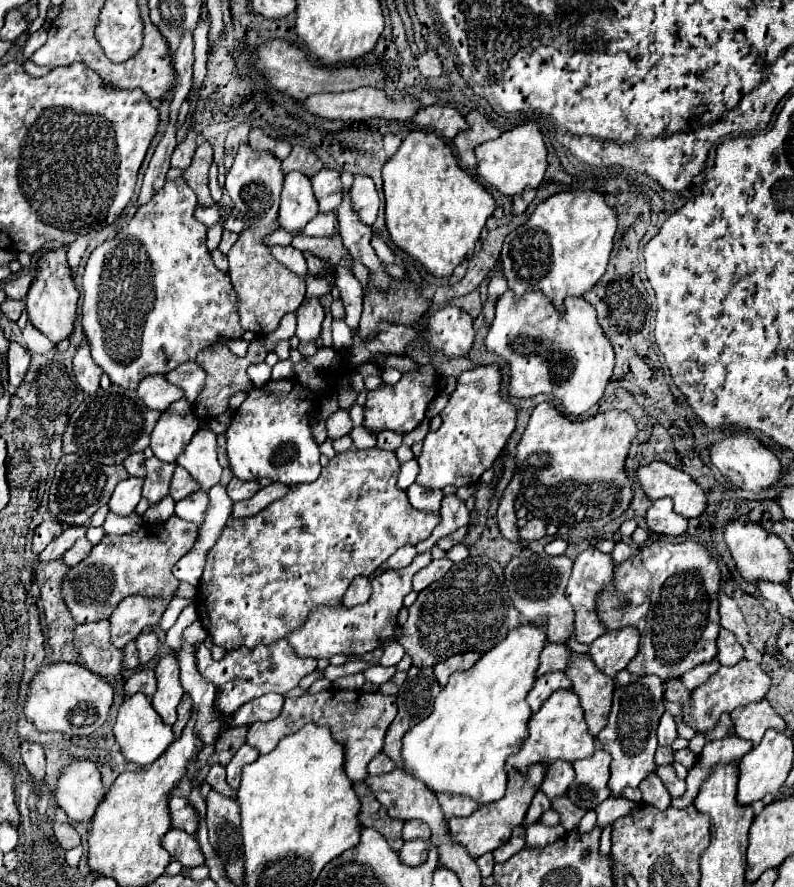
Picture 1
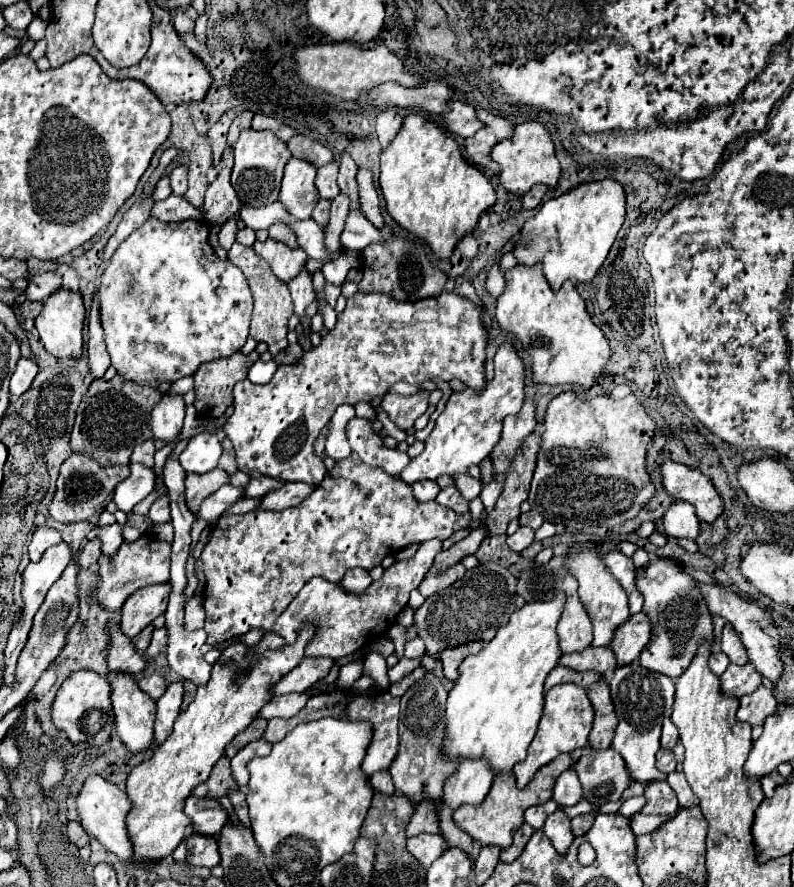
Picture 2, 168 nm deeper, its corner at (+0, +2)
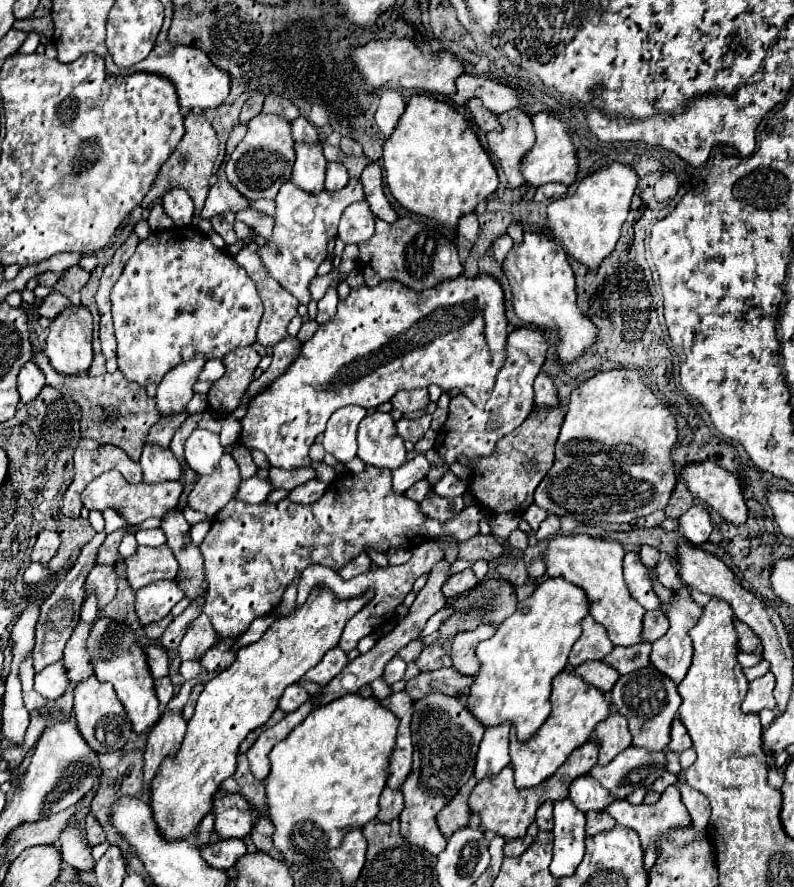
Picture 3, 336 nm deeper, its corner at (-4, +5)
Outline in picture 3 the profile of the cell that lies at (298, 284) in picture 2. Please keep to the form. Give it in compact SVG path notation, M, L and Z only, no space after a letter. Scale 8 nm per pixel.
M349 179L349 183L343 189L327 191L313 195L291 181L283 183L279 189L279 195L275 197L275 227L273 235L267 239L265 247L259 247L259 259L263 261L267 273L281 283L291 295L299 299L299 303L307 305L311 301L309 295L309 281L317 275L317 267L327 259L327 243L337 237L337 223L343 213L343 209L351 203L363 201L363 185L359 179Z

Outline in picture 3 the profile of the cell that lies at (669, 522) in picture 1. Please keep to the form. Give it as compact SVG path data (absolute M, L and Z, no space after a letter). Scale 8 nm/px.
M693 505L681 519L681 535L687 537L693 545L703 545L711 535L711 519L705 507Z

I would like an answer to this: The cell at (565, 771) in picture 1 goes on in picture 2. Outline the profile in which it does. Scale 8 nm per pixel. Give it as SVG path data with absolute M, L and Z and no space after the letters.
M573 768L565 770L557 782L555 782L555 788L553 788L553 800L559 804L559 806L573 806L577 804L579 800L583 800L583 794L581 794L581 784L579 784L579 778L575 774Z

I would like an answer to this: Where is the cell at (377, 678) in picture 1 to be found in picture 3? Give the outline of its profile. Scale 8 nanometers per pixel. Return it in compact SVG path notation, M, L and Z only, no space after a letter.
M429 645L421 653L421 659L417 661L417 665L421 671L435 671L435 669L443 669L443 667L453 667L453 661L441 645Z

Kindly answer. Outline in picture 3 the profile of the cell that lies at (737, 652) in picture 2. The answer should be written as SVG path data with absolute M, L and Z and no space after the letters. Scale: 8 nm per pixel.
M735 619L735 629L739 635L739 649L747 651L747 653L761 653L761 641L759 637L753 633L751 627L747 627L745 623L741 623L739 619Z

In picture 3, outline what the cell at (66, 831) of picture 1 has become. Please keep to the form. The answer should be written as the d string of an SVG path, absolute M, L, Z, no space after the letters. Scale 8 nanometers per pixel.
M89 813L87 819L85 819L85 833L87 833L87 839L89 839L91 847L99 845L99 843L103 843L107 839L103 827L99 825L99 821L97 821L97 817L93 813Z

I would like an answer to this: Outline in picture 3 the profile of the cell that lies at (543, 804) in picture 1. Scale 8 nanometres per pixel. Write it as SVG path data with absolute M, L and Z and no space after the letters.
M545 801L537 809L537 825L541 831L551 831L553 829L553 803Z

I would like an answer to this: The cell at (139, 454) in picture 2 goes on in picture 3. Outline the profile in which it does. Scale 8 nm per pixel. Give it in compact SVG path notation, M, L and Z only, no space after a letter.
M181 411L181 413L173 415L173 417L161 417L161 419L153 425L153 429L149 431L147 443L157 443L157 445L161 445L161 447L169 447L169 443L171 443L171 439L173 439L173 433L175 433L177 427L185 421L185 417L187 417L187 411Z

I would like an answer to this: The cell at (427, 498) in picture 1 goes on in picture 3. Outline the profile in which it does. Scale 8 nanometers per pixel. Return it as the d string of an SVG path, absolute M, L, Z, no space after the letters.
M421 479L421 481L417 481L409 491L405 491L405 495L409 497L409 499L413 499L413 501L421 501L425 495L427 495L427 491L431 489L431 485L425 481L425 479Z

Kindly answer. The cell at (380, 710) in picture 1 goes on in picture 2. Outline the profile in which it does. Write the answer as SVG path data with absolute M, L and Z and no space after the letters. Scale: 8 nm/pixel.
M333 690L333 692L321 692L315 694L307 700L307 704L299 710L297 716L289 718L289 720L281 720L281 718L273 718L267 722L267 728L263 732L263 740L269 744L279 742L297 722L307 722L307 720L321 720L321 718L347 718L351 722L369 722L373 726L373 738L371 744L367 746L367 754L361 762L361 770L371 776L377 770L387 770L397 754L397 722L399 722L399 698L391 696L389 692L379 692L379 694L357 694L357 692L349 692L349 690Z

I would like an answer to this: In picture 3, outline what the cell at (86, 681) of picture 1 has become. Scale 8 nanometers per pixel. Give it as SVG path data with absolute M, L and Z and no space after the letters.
M95 675L81 681L75 687L75 707L73 709L75 709L75 719L77 719L77 725L79 725L79 731L83 733L89 747L97 753L121 751L125 747L125 743L129 741L131 733L133 733L131 721L125 713L123 703L117 699L113 685L97 681Z

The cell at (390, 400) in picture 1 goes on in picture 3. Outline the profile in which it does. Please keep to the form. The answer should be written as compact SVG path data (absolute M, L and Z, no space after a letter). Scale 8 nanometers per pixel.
M413 389L413 391L399 391L391 399L393 409L399 409L401 413L411 411L423 411L429 405L429 391L427 389Z

